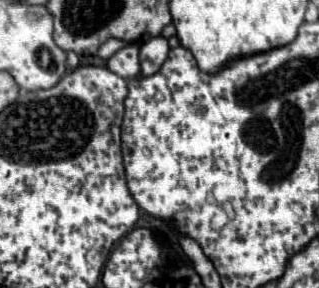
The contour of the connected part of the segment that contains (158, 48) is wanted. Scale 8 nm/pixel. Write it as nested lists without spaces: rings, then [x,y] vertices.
[[[154,36],[140,46],[140,74],[142,76],[152,76],[160,70],[168,56],[168,40],[162,36]]]

